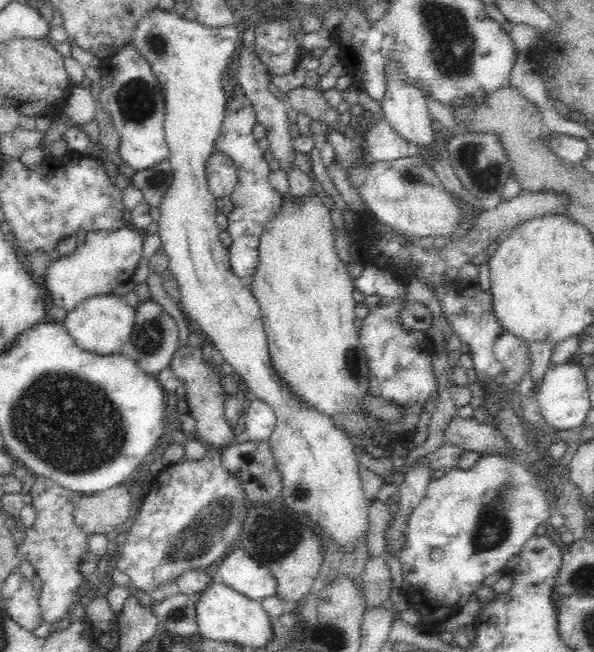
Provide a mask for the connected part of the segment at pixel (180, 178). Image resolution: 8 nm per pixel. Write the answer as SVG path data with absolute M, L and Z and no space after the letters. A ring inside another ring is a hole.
M157 8L152 11L148 11L139 20L139 23L134 29L130 44L134 45L136 50L138 50L138 52L140 52L140 54L148 61L148 64L152 69L152 73L156 76L162 95L164 95L164 130L165 139L167 145L169 146L169 157L167 159L170 161L173 168L172 186L169 186L168 192L164 194L164 198L158 208L158 211L160 212L160 221L153 226L153 230L154 232L158 232L158 235L162 240L162 250L169 259L169 271L179 283L180 299L178 300L178 303L180 304L180 307L184 308L185 314L187 314L187 316L192 318L192 320L200 326L200 333L203 338L212 343L214 347L217 347L225 362L231 364L233 370L244 379L243 388L246 388L252 392L252 394L255 394L257 399L263 400L266 404L269 404L272 407L272 410L276 413L276 426L272 431L272 434L269 436L268 441L269 447L271 448L272 458L274 459L274 462L276 462L277 470L280 472L282 478L281 499L283 508L304 516L304 518L308 520L314 528L316 528L316 531L324 539L332 541L332 543L338 547L338 551L342 551L342 553L353 553L353 550L357 549L364 541L366 541L367 536L369 535L369 508L371 502L365 497L363 491L362 481L360 479L360 472L362 469L358 464L358 459L356 459L356 453L354 452L352 441L348 439L348 436L346 436L344 431L336 429L336 425L334 425L334 421L332 421L330 417L320 414L320 412L316 411L316 409L312 409L312 407L308 407L308 405L304 405L304 403L300 403L300 401L296 399L296 395L294 395L294 393L292 393L292 391L290 391L290 389L288 389L288 387L280 381L280 377L276 375L276 371L274 371L274 367L272 367L272 363L270 363L267 335L263 326L263 316L261 315L260 305L255 299L255 296L252 294L250 283L245 282L234 275L229 260L229 250L224 247L222 242L219 240L220 229L216 223L216 218L218 218L218 209L215 204L215 197L210 193L204 168L206 168L206 160L210 158L210 154L212 154L215 150L215 140L220 134L220 129L225 117L225 106L228 97L226 97L226 91L224 91L224 88L227 83L231 83L231 74L228 66L235 58L237 50L242 42L241 31L242 29L240 27L234 27L232 25L220 28L207 27L200 24L198 21L190 22L190 20L184 19L184 17L178 17L178 15L174 13L174 10L164 11Z

